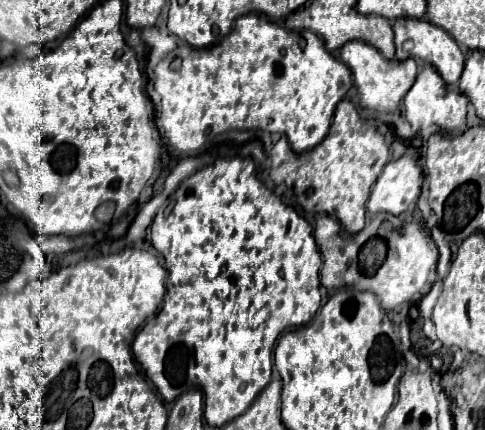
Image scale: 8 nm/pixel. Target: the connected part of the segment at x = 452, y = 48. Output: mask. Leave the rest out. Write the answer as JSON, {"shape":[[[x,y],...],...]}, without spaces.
{"shape":[[[398,18],[394,22],[394,44],[396,44],[396,58],[404,60],[408,56],[420,58],[432,66],[436,66],[436,70],[440,72],[440,76],[444,78],[444,82],[448,86],[454,86],[462,74],[464,68],[464,54],[462,48],[458,46],[458,42],[440,26],[424,20],[424,18]]]}

